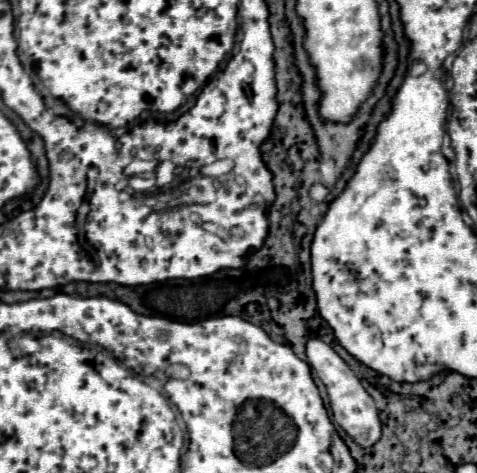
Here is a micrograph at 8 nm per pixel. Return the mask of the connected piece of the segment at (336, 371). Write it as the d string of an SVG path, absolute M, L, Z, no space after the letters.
M318 338L308 340L306 344L306 356L308 356L308 364L312 370L316 370L318 378L324 382L326 390L328 390L328 398L330 398L330 406L332 406L332 414L334 420L346 430L348 436L352 436L360 446L368 448L372 444L378 442L380 438L380 430L382 430L382 422L378 418L378 410L374 406L372 396L368 396L368 392L364 390L364 386L360 384L360 380L356 380L356 374L348 368L348 364L334 352L332 346L324 344Z

